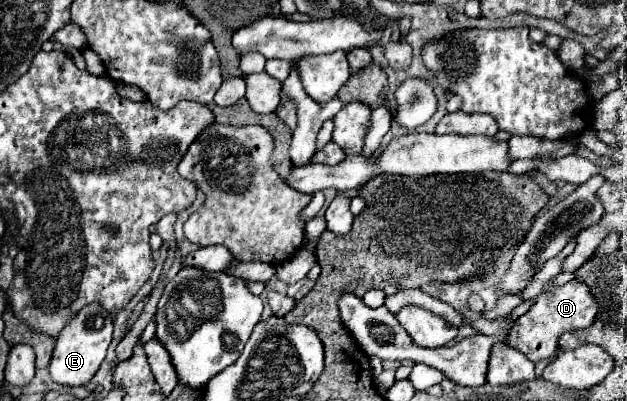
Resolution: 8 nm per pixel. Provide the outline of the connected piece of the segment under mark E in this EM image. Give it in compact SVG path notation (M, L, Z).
M86 305L84 309L80 309L80 313L76 313L74 321L68 323L58 339L56 339L56 347L54 347L54 355L50 361L50 375L56 383L62 385L88 385L90 379L96 375L100 363L106 357L106 351L112 343L112 315L102 307L102 305Z

